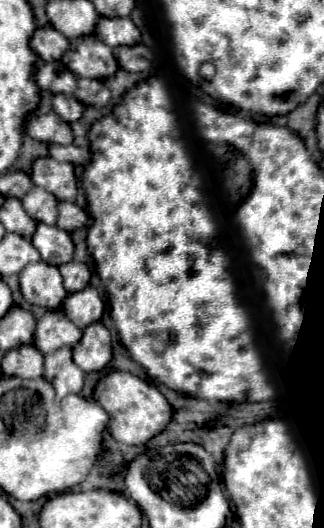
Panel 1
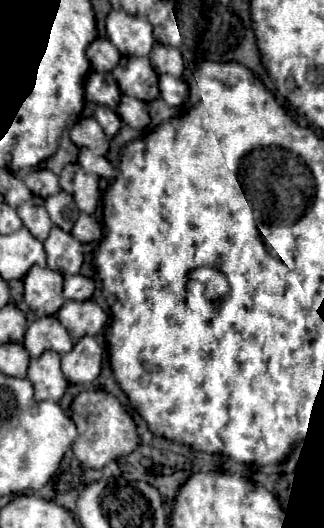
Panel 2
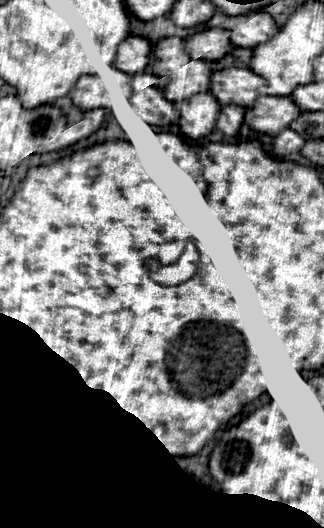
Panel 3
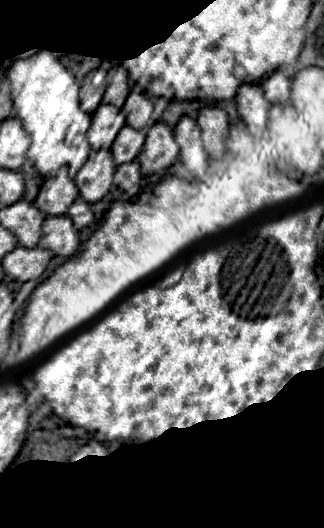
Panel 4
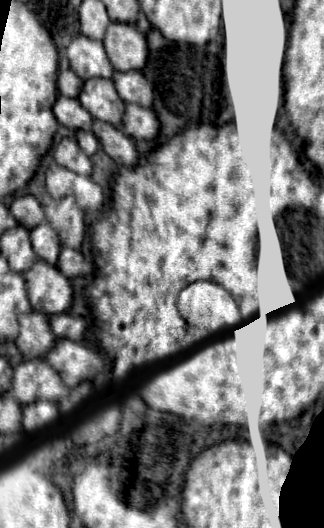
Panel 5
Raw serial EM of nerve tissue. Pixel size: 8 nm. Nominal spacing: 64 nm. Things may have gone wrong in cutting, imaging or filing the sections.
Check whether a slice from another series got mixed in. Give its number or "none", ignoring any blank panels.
none

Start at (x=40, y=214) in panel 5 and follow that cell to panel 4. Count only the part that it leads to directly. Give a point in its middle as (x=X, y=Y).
(x=138, y=110)

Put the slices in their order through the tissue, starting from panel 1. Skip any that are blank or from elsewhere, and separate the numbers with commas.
1, 2, 3, 4, 5

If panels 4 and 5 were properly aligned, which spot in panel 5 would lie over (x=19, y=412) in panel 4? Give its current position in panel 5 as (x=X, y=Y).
(x=273, y=450)

